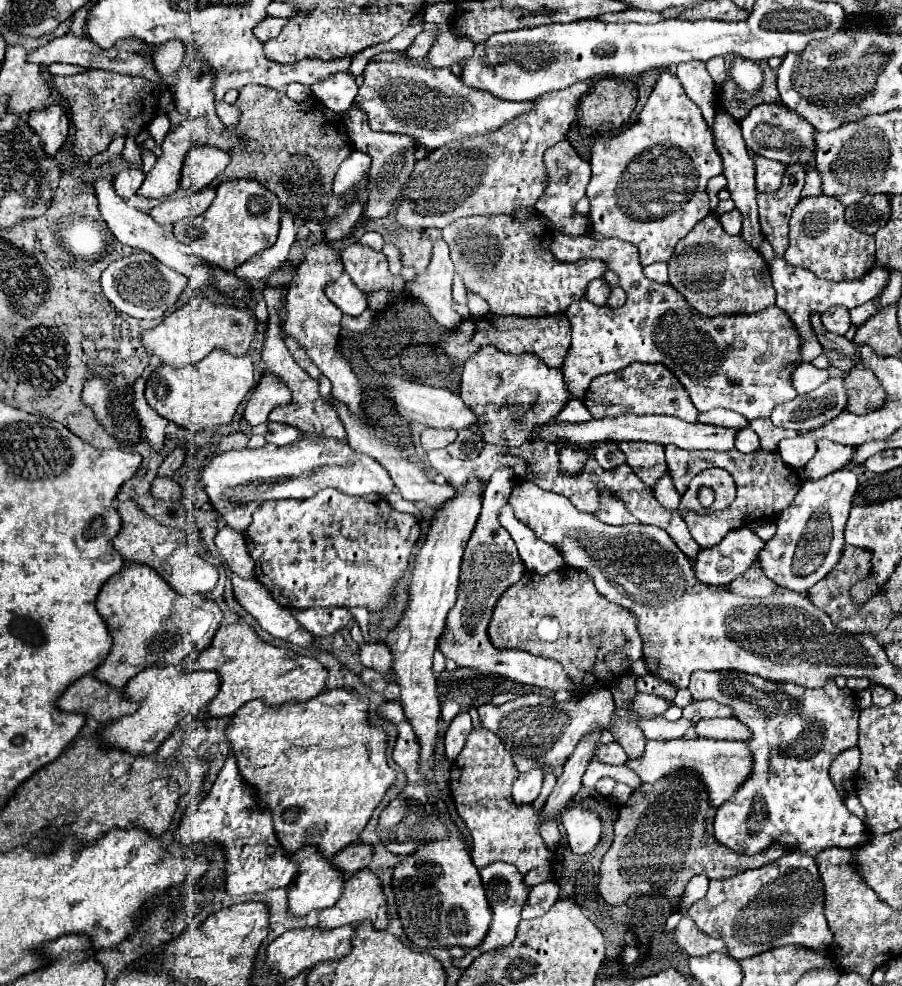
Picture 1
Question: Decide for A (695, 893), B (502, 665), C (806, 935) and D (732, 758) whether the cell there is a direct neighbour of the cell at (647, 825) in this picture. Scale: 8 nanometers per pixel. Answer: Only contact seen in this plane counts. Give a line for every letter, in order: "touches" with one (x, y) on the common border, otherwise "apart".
A: touches (690, 879)
B: apart
C: touches (751, 868)
D: touches (688, 770)

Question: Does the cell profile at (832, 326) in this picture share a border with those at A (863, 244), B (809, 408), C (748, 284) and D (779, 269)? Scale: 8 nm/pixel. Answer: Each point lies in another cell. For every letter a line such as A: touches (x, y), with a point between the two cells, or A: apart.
A: apart
B: apart
C: apart
D: touches (836, 305)

